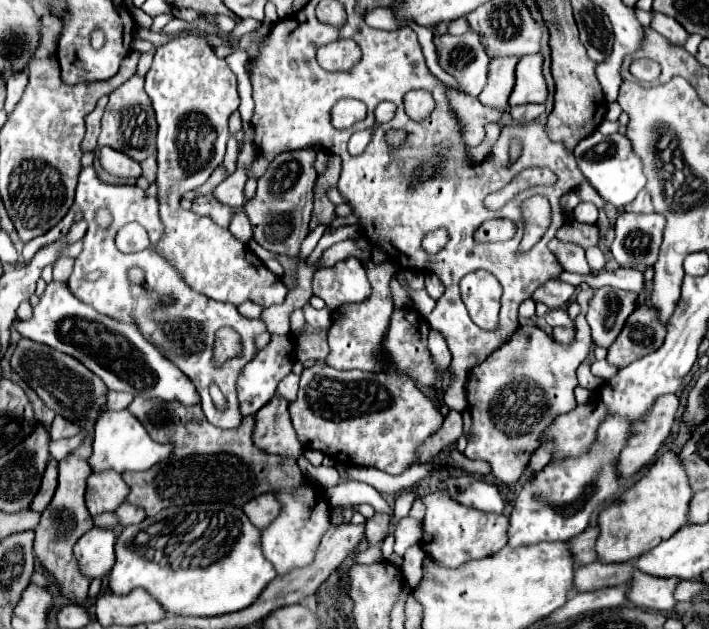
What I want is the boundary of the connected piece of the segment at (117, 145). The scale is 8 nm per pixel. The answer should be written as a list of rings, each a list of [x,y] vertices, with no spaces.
[[[131,76],[125,84],[121,84],[117,90],[113,90],[109,94],[109,102],[105,106],[105,114],[101,120],[101,134],[97,138],[97,146],[99,148],[109,146],[113,150],[119,150],[119,152],[131,156],[137,162],[143,162],[145,158],[155,156],[155,152],[157,152],[155,136],[157,136],[155,112],[153,112],[147,92],[143,90],[143,78]]]

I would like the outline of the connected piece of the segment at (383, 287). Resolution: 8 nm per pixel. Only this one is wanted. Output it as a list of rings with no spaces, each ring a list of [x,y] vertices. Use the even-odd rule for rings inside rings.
[[[371,260],[365,262],[367,278],[373,286],[373,294],[361,304],[345,304],[331,312],[331,328],[329,328],[329,356],[325,358],[337,370],[365,370],[365,372],[379,372],[379,344],[383,342],[383,332],[387,330],[387,320],[393,312],[393,296],[391,296],[391,276],[397,272],[393,262],[373,264]]]

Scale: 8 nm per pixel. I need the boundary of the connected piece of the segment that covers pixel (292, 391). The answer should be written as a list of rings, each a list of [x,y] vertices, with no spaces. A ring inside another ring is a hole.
[[[291,374],[291,376],[287,376],[287,378],[281,380],[281,384],[277,388],[277,396],[283,398],[283,400],[287,400],[291,404],[297,398],[297,388],[299,388],[299,376]]]

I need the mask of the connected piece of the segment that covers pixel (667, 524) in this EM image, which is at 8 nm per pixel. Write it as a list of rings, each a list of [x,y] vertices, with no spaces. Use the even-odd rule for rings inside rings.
[[[665,452],[657,456],[657,460],[647,468],[639,482],[635,482],[615,502],[607,504],[599,512],[599,540],[595,544],[599,562],[631,562],[637,556],[651,550],[653,546],[657,546],[659,542],[673,536],[681,526],[687,524],[687,504],[691,496],[693,490],[675,452]]]

